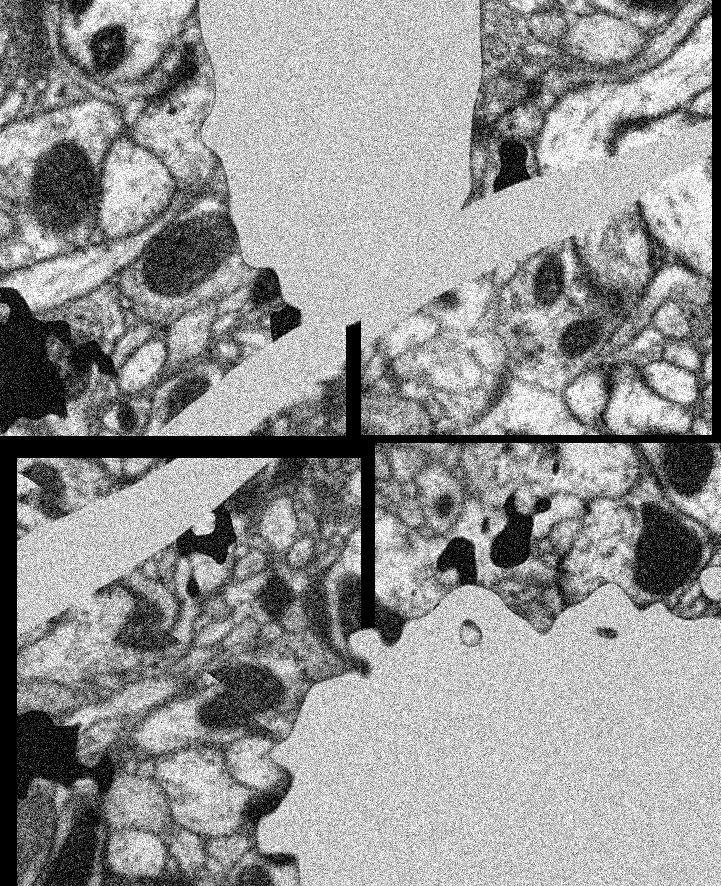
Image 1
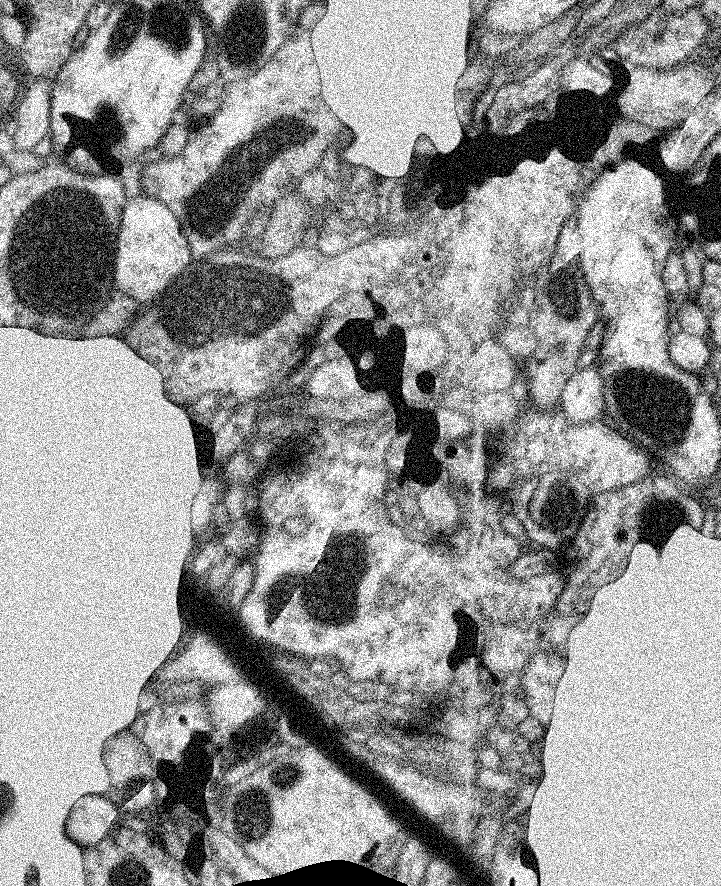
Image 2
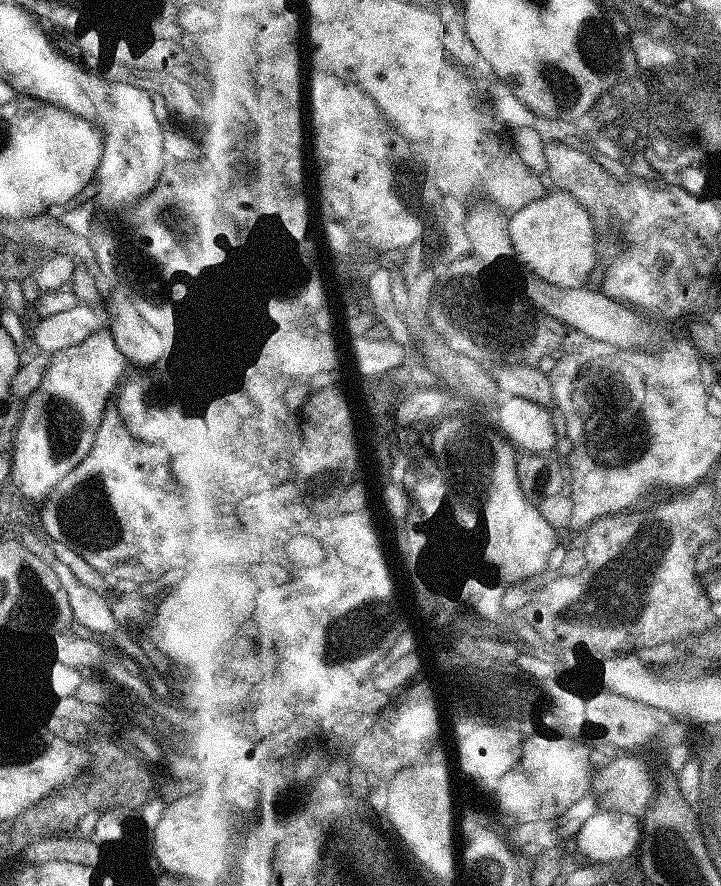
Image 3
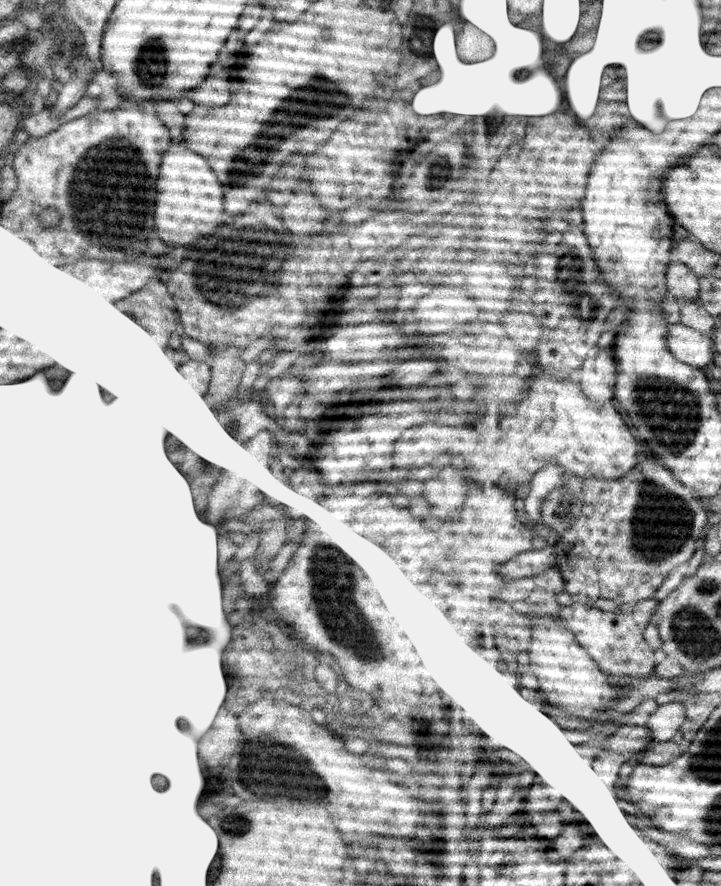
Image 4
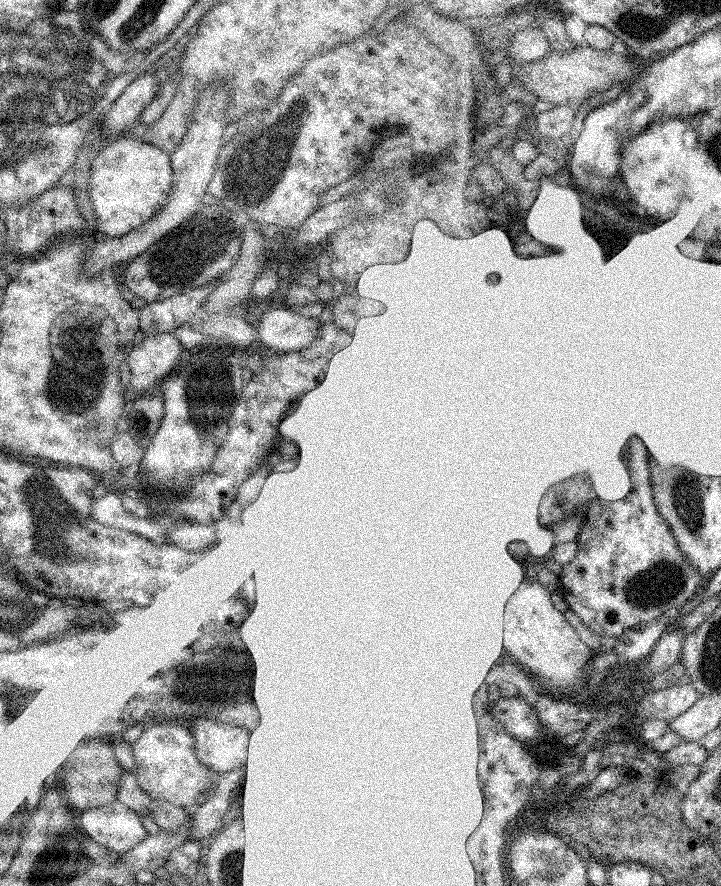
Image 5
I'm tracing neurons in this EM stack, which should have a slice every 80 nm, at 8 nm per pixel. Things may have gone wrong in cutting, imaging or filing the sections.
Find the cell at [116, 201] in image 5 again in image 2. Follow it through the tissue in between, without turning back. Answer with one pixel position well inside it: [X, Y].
[150, 252]

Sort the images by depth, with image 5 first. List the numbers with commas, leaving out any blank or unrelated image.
5, 3, 1, 4, 2

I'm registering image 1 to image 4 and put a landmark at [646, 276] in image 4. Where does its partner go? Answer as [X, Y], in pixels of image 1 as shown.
[632, 309]

